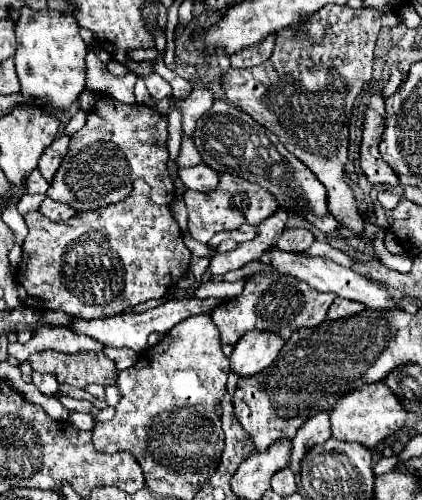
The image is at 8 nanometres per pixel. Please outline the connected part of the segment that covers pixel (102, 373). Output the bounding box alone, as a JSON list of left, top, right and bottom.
[28,350,118,388]

